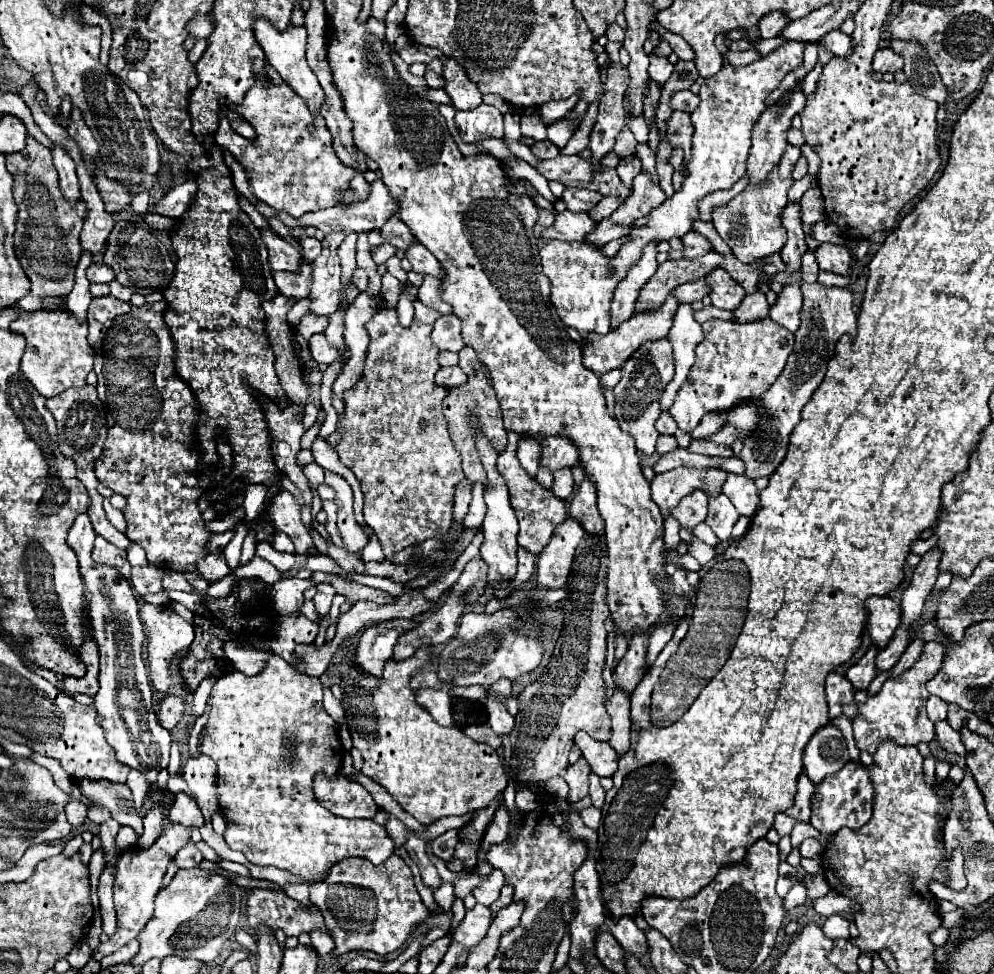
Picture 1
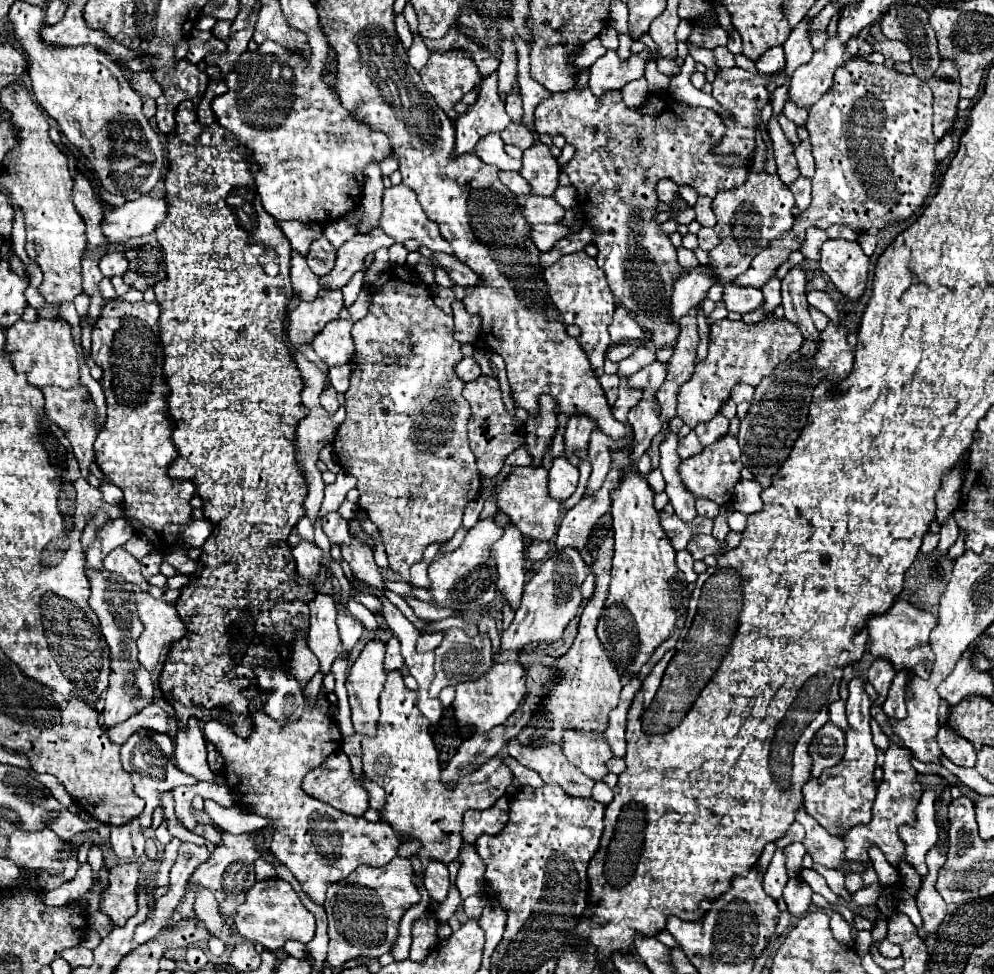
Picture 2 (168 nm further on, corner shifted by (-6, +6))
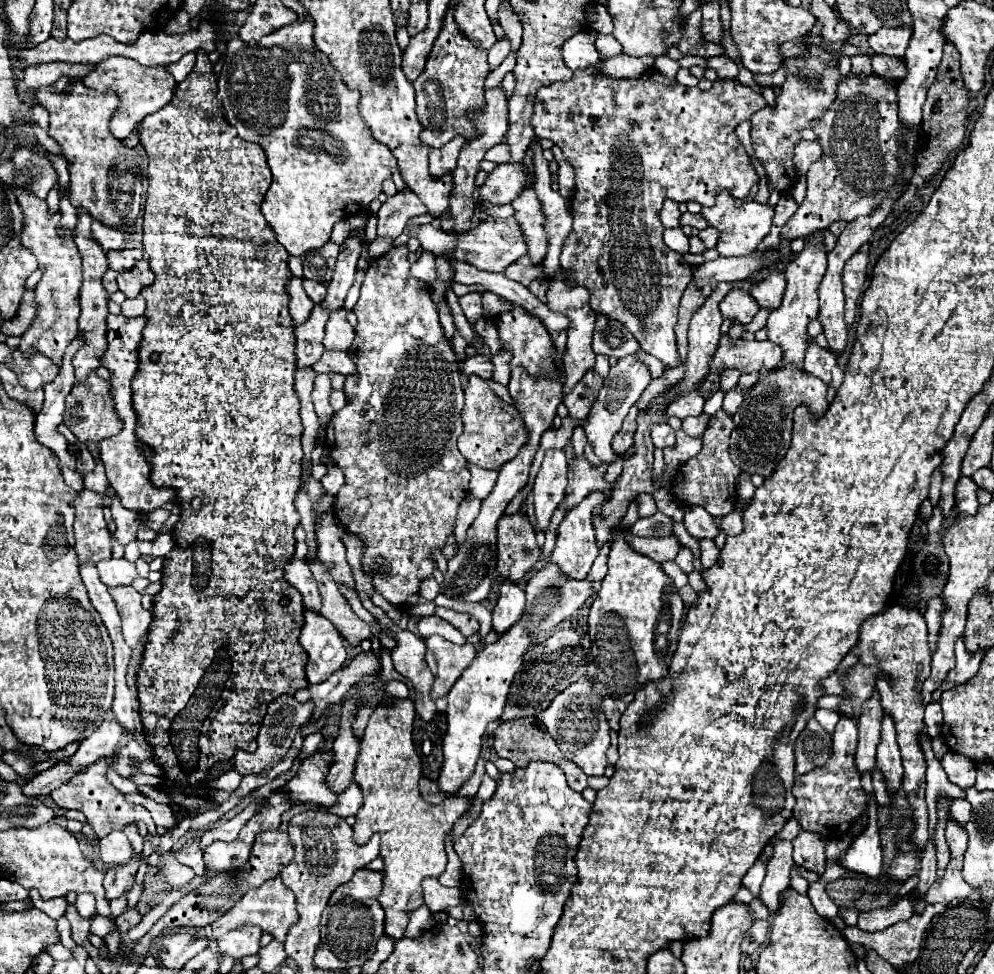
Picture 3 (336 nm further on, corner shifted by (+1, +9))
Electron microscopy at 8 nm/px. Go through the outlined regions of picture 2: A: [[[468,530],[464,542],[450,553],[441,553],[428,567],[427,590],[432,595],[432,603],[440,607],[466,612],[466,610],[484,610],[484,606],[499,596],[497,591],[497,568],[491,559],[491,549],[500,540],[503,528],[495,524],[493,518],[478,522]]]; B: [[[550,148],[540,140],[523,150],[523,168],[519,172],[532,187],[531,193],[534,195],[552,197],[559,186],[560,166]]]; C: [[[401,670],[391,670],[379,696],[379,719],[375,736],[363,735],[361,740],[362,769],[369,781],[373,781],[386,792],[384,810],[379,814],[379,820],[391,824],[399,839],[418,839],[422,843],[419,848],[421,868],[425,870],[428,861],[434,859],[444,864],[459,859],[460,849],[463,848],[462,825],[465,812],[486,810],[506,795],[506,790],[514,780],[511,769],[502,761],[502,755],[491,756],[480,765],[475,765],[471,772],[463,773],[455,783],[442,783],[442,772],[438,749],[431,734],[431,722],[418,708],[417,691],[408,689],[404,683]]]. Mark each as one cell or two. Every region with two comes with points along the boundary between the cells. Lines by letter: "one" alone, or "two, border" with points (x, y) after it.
A: one
B: one
C: one

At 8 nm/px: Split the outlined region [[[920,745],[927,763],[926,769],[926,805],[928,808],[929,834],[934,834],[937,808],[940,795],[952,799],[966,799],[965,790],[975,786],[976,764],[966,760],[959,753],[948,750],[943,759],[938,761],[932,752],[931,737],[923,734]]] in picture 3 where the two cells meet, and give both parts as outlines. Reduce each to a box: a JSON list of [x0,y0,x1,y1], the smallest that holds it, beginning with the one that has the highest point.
[[920,734,966,834],[940,750,977,790]]

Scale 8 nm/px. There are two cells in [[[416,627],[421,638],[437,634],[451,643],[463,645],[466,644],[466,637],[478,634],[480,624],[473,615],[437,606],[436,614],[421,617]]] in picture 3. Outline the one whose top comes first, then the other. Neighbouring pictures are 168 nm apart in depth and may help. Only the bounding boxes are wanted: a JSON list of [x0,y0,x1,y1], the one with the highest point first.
[[436,606,480,638],[416,615,466,645]]

